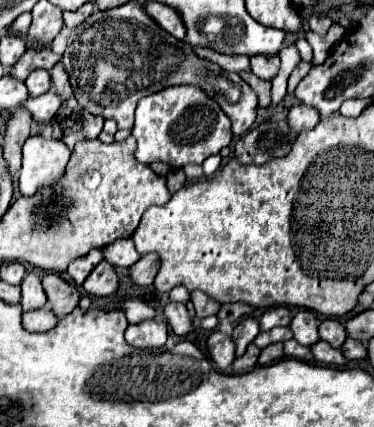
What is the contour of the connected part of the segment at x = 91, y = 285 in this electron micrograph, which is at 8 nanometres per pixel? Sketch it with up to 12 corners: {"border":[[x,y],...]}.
{"border":[[101,261],[83,283],[91,297],[109,297],[119,287],[113,265]]}

